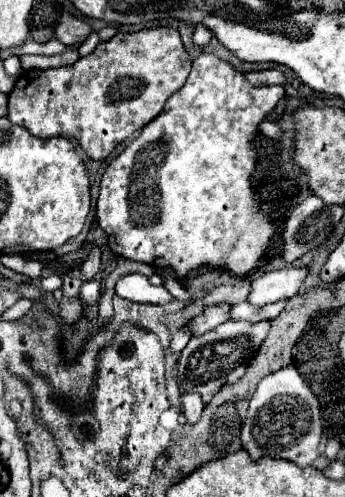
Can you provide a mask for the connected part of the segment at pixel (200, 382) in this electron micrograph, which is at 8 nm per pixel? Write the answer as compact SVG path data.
M224 322L218 328L192 338L188 342L188 346L182 350L180 360L178 360L178 386L182 392L192 392L192 394L200 394L200 398L204 400L204 404L208 404L212 400L212 396L228 382L236 382L250 358L256 354L256 350L260 348L262 340L268 334L270 324L268 322L258 322L258 324L248 324L248 322Z

